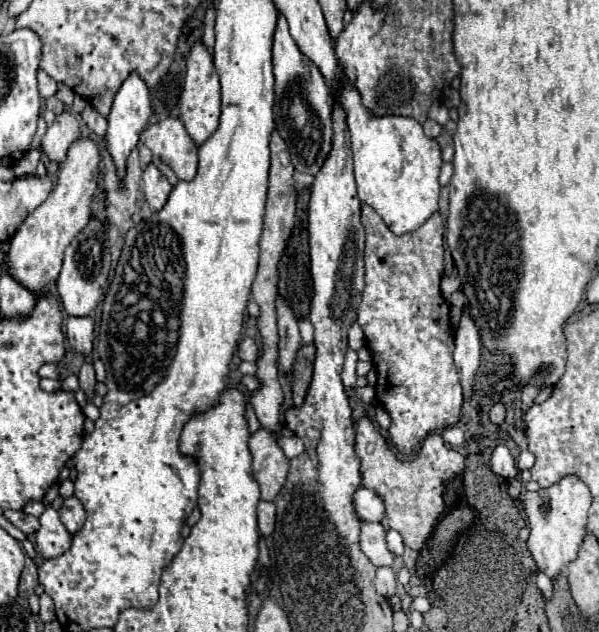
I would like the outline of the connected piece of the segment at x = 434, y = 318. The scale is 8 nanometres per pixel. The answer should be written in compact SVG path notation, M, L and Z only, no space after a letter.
M362 204L362 226L366 232L366 286L356 322L364 330L366 346L374 354L378 370L376 396L392 418L392 426L388 430L390 442L400 452L410 454L430 432L456 424L462 408L462 386L452 362L454 340L450 340L450 308L440 292L440 278L444 270L444 224L436 212L418 230L396 236L374 212L374 208Z

